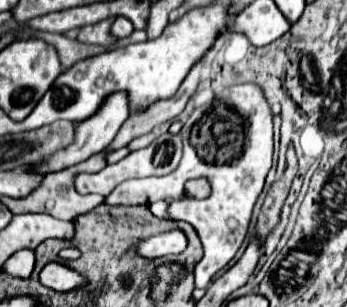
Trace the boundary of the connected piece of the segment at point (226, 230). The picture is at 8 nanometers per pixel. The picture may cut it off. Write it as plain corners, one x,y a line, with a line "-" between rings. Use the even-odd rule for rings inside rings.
238,84
226,88
222,98
218,94
214,102
210,102
204,108
198,108
184,122
180,136
184,142
184,154
180,166
172,174
160,178
140,178
140,180
122,182
104,198
104,204
138,206
138,204
152,204
158,198
178,198
178,194
184,192
184,184
188,180
206,178
212,188
208,198
190,200
190,202
172,202
168,212
170,220
184,220
192,224
192,228
200,236
204,258
200,264
196,264
194,276
196,276
196,288
206,288
212,276
218,270
222,270
242,246
248,234
252,208
262,192
266,174
272,166
272,154
274,154
272,110
264,96
264,90
258,84
-
234,152
236,154
242,152
242,154
234,156

